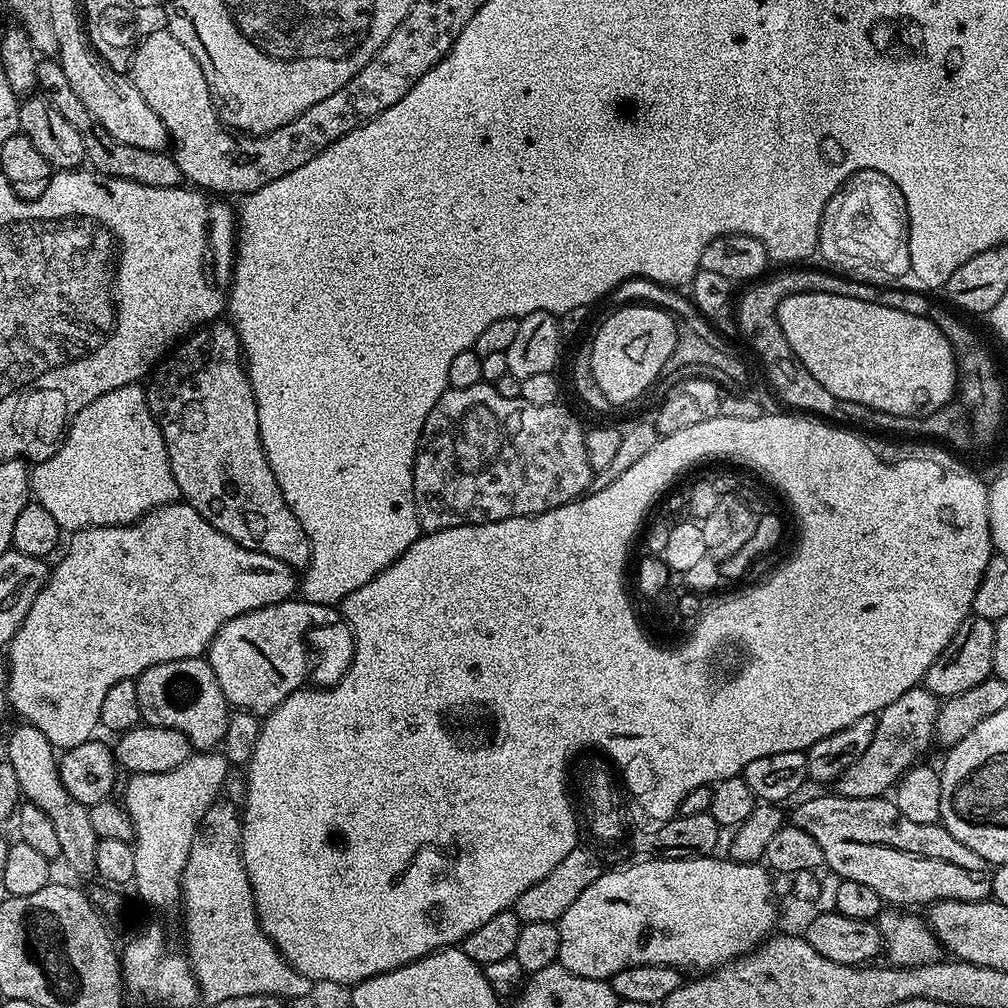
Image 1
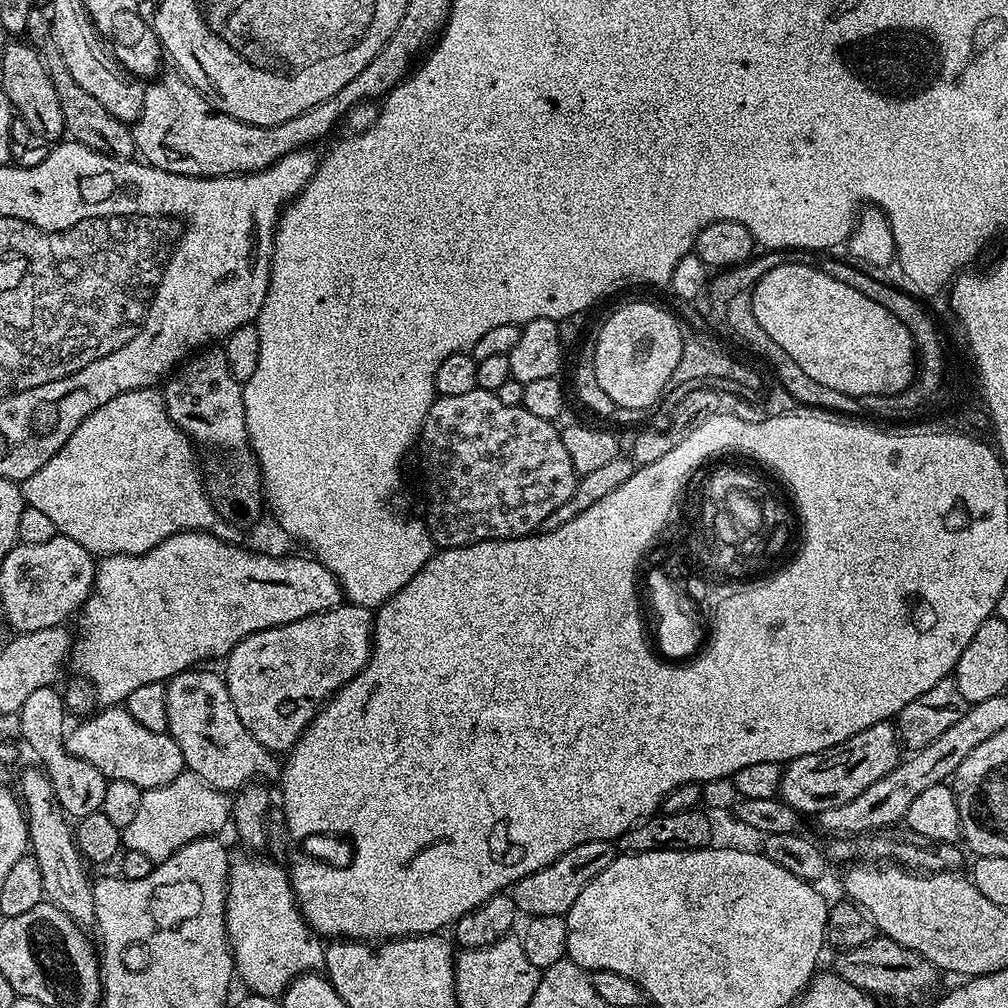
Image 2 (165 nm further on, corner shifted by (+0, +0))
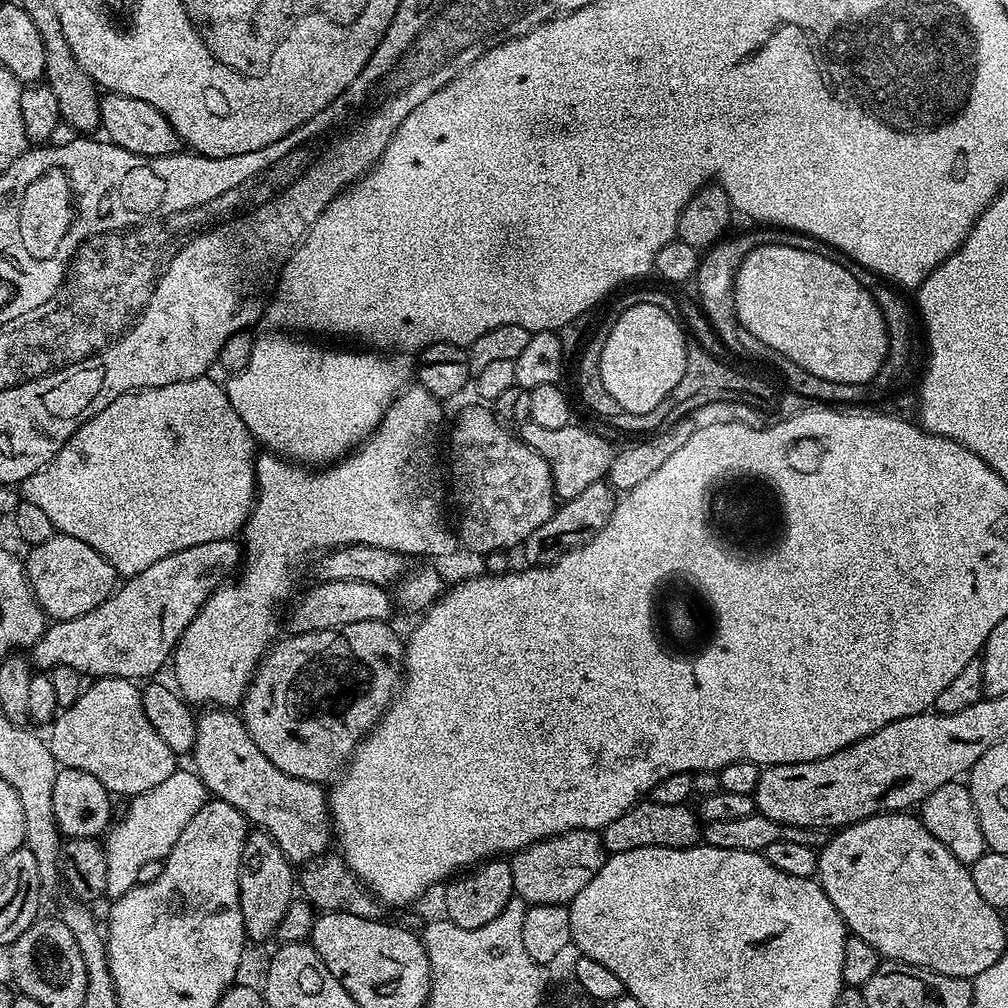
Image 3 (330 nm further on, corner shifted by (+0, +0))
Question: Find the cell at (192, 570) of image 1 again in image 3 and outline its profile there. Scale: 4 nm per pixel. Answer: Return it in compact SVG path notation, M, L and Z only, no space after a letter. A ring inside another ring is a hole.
M337 580L316 582L316 585L300 601L298 600L291 605L293 633L334 630L342 626L350 626L350 622L387 621L392 608L394 609L394 600L389 589L379 588L370 582L338 582Z

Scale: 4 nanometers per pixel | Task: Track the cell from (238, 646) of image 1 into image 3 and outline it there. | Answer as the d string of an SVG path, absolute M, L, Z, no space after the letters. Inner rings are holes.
M375 620L374 622L350 622L350 626L342 626L334 630L297 632L288 634L285 640L283 638L277 639L268 649L264 659L260 661L260 665L252 673L252 681L248 683L248 691L244 693L242 719L250 738L254 738L254 746L258 746L258 750L262 750L262 754L266 754L266 758L270 758L270 762L274 762L274 766L278 766L278 770L282 770L294 778L302 778L324 786L335 781L345 765L351 761L352 754L359 746L360 741L380 723L380 717L384 715L384 711L392 703L402 683L406 644L402 636L400 640L399 634L390 625L391 623L383 620Z

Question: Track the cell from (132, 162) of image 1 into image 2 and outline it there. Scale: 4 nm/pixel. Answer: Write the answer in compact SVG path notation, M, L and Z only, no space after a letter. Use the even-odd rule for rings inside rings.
M34 6L30 10L26 26L28 28L26 31L27 43L31 44L44 59L46 70L54 82L54 90L58 90L58 102L62 102L65 133L75 143L86 146L98 154L113 156L115 160L133 159L132 128L127 123L119 121L113 114L108 113L105 106L102 106L93 95L82 90L82 87L78 86L78 82L74 82L70 70L66 70L66 62L62 58L58 46L54 46L51 15L45 9L43 12L40 6Z

